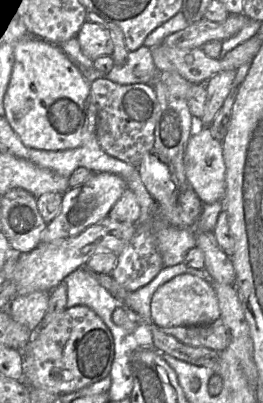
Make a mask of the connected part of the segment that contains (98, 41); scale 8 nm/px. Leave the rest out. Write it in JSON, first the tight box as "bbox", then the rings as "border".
{"bbox":[76,21,114,61],"border":[[[86,21],[76,37],[83,54],[92,61],[101,56],[111,56],[114,51],[111,32],[99,24]]]}

